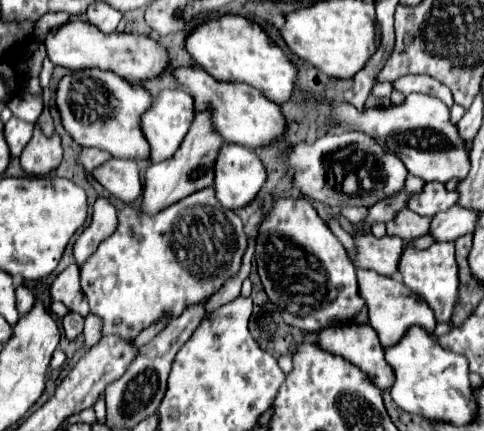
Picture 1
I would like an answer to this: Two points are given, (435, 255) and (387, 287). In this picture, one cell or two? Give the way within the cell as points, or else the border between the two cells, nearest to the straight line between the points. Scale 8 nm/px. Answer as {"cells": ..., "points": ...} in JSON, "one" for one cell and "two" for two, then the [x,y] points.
{"cells":"two","points":[[397,276],[405,284],[405,287],[415,292],[432,308],[437,323]]}

